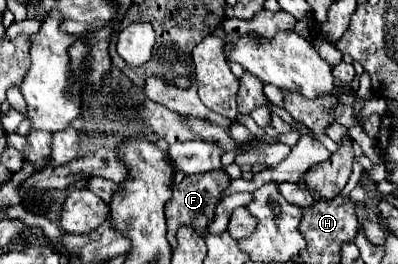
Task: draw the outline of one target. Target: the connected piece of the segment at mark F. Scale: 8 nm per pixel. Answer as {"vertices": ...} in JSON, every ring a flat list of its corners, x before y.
{"vertices":[[219,169,219,171,207,171,201,175,191,175,185,177,179,185,173,187,173,197,169,199,169,203,165,205,165,217,167,217,167,239,171,243,171,247,177,247,177,239,175,233,179,229,181,223,189,223,195,227,195,231,201,235,209,223,209,219,213,219,213,211,215,205,221,199,221,191,229,185,229,175]]}

